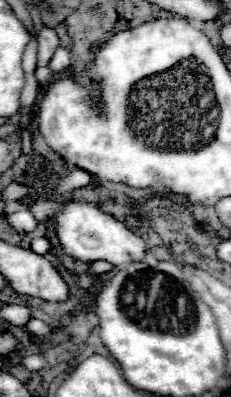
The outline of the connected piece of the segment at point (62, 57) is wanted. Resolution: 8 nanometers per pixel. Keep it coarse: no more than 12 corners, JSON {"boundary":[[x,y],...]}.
{"boundary":[[58,48],[50,68],[64,74],[70,68],[70,50]]}

